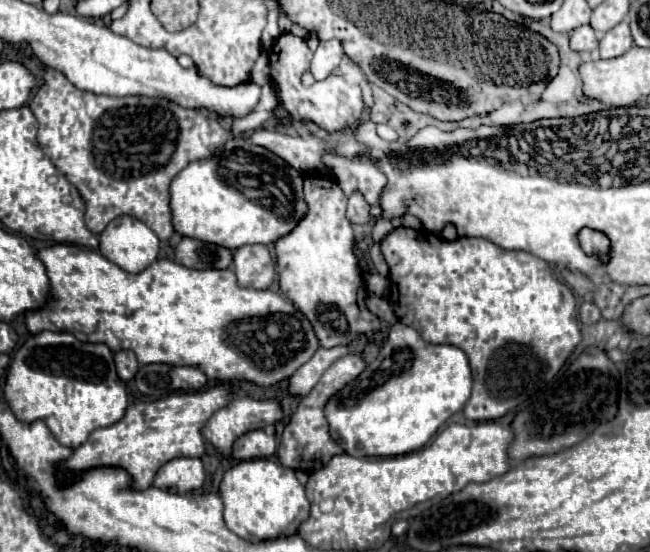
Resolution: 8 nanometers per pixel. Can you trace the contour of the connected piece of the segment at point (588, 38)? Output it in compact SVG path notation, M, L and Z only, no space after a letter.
M589 16L589 24L579 26L577 30L571 32L571 48L575 52L583 52L583 50L595 50L597 44L599 44L599 36L591 28L591 16Z

